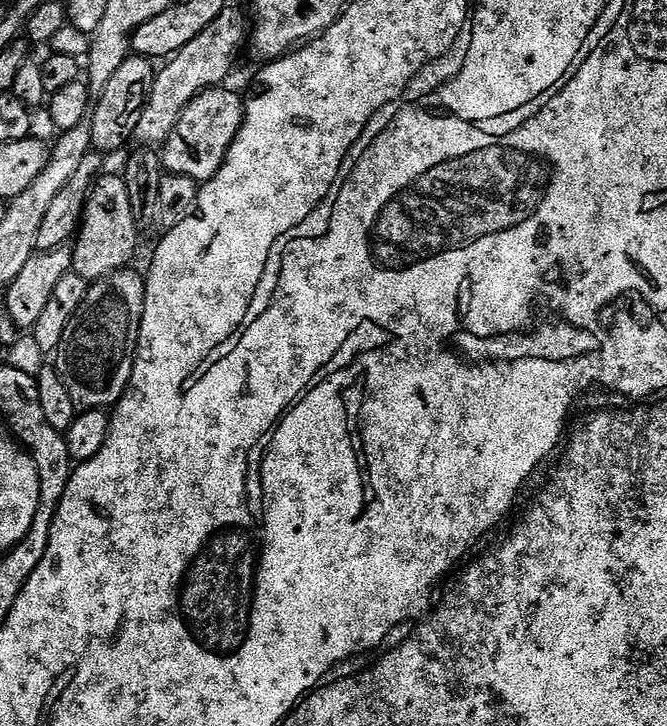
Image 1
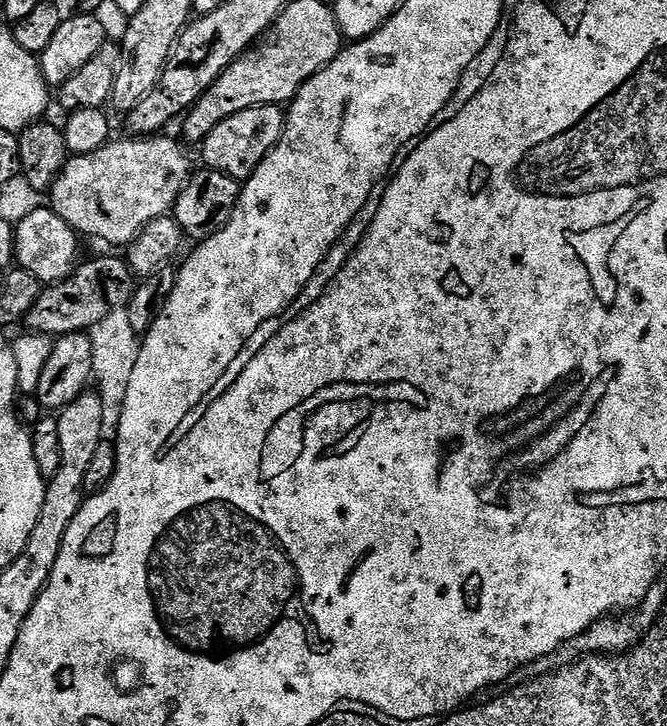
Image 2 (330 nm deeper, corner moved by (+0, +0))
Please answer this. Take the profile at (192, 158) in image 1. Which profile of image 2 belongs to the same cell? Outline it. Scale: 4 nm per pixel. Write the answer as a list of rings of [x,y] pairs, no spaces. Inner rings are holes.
[[[267,104],[261,108],[238,110],[238,114],[230,114],[226,122],[218,122],[218,126],[214,126],[214,130],[210,130],[210,134],[202,141],[203,167],[241,182],[249,180],[282,138],[285,119],[285,109],[279,104]]]

